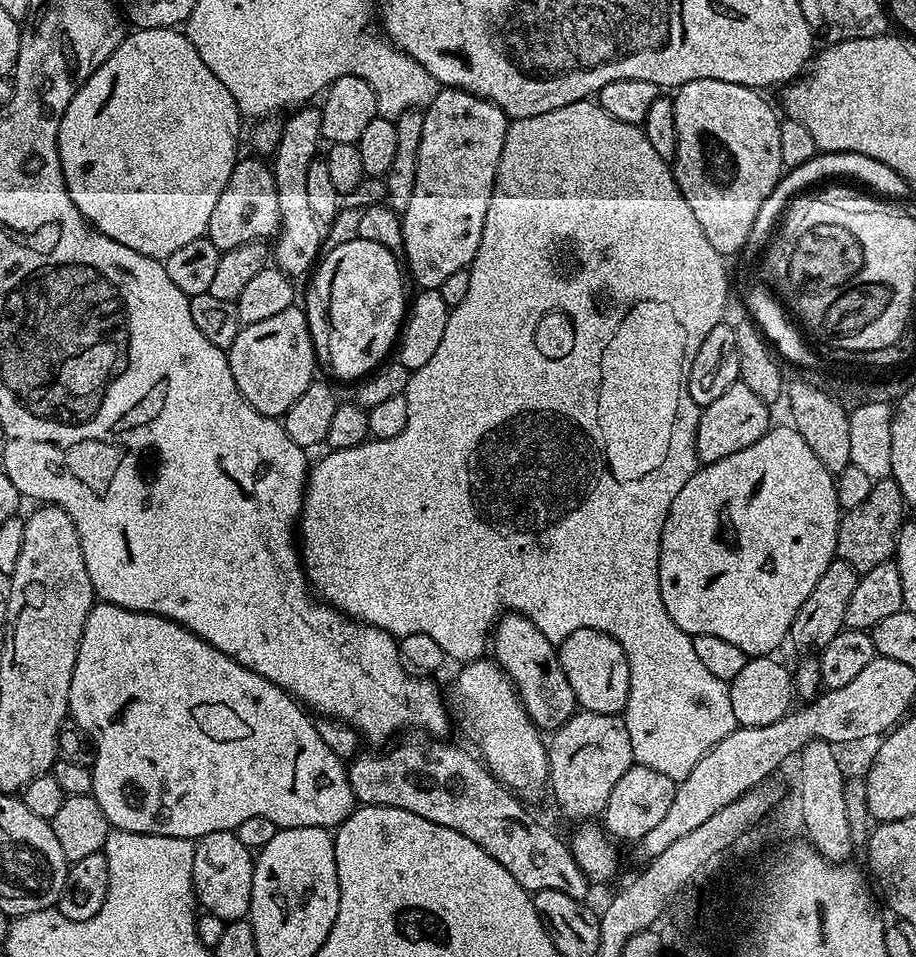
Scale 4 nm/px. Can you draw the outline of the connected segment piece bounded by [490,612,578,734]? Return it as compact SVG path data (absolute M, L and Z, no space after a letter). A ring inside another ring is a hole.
M519 612L501 616L491 633L490 644L491 655L512 680L520 701L528 711L528 717L537 728L551 734L578 711L574 690L570 690L570 682L566 682L566 674L562 674L557 645L551 644L546 634L542 634L542 630L530 622L530 618Z

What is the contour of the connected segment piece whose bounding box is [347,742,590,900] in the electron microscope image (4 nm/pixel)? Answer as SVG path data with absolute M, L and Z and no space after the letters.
M448 742L428 743L432 744L400 744L389 752L372 750L376 752L362 753L353 764L347 765L353 797L361 805L410 810L410 814L418 814L418 818L426 818L426 822L458 830L458 834L482 846L482 850L486 850L486 854L490 854L498 866L503 866L513 876L514 882L518 882L529 894L535 894L538 890L562 890L562 894L570 894L570 898L584 900L587 897L590 881L578 866L571 847L565 841L563 844L546 825L539 824L524 809L527 808L525 801L505 788L504 783L484 767L483 760L473 755L467 747L455 748L452 744L444 744Z

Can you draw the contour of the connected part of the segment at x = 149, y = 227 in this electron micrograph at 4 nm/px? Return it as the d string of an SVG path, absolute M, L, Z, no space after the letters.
M136 28L125 35L122 43L90 74L90 78L70 98L70 106L62 114L60 129L56 135L60 165L64 175L64 185L78 210L88 222L94 225L106 238L118 242L122 246L130 246L130 250L138 250L138 254L146 254L150 258L163 262L167 256L174 254L186 242L201 239L207 233L210 213L214 205L226 190L226 182L234 170L238 153L236 153L236 139L240 136L242 117L234 98L230 98L230 90L210 74L210 66L198 58L198 50L189 42L187 35L176 28Z

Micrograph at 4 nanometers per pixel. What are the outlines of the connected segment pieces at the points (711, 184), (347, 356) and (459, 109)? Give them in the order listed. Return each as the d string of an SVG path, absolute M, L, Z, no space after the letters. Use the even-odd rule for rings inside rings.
M702 78L680 85L675 89L672 101L674 130L678 130L676 158L670 164L672 175L676 177L678 190L682 190L682 198L686 198L690 210L694 210L694 218L698 218L698 226L702 226L702 234L706 234L710 246L725 258L745 251L750 230L754 230L754 218L758 218L762 202L770 198L785 171L778 143L781 117L778 112L776 116L775 110L760 96L763 95L754 88Z
M357 238L346 242L343 246L337 246L334 250L325 251L311 273L306 315L312 342L316 346L317 353L322 354L323 363L325 360L329 370L340 380L356 382L367 376L385 363L389 355L387 352L391 348L393 351L397 343L406 315L406 296L404 300L406 276L402 271L401 261L398 256L396 261L396 256L397 253L391 248L378 246L378 242L366 242Z
M441 87L439 94L423 109L422 142L418 146L418 170L414 178L414 195L410 206L402 213L404 226L403 259L406 272L420 290L439 290L450 274L471 265L478 254L478 242L482 242L482 226L486 222L486 206L496 181L498 162L504 139L508 133L509 116L489 100L483 100L460 88Z

